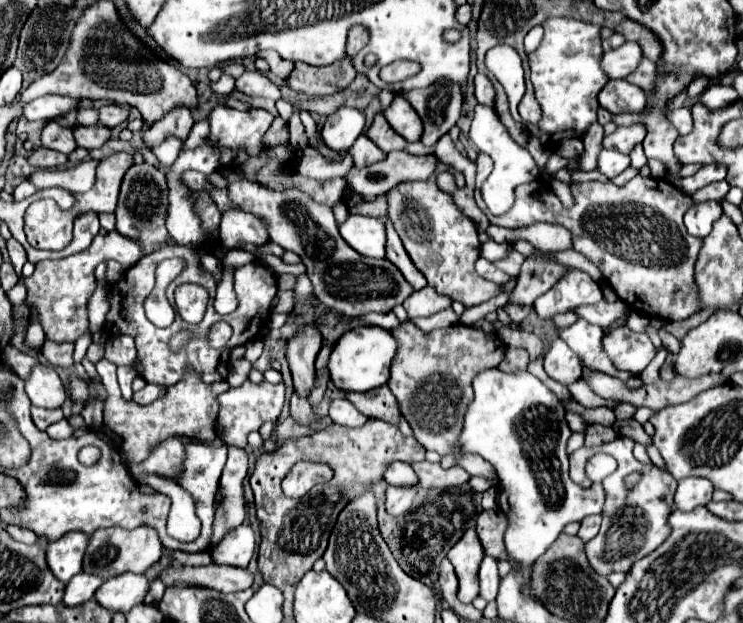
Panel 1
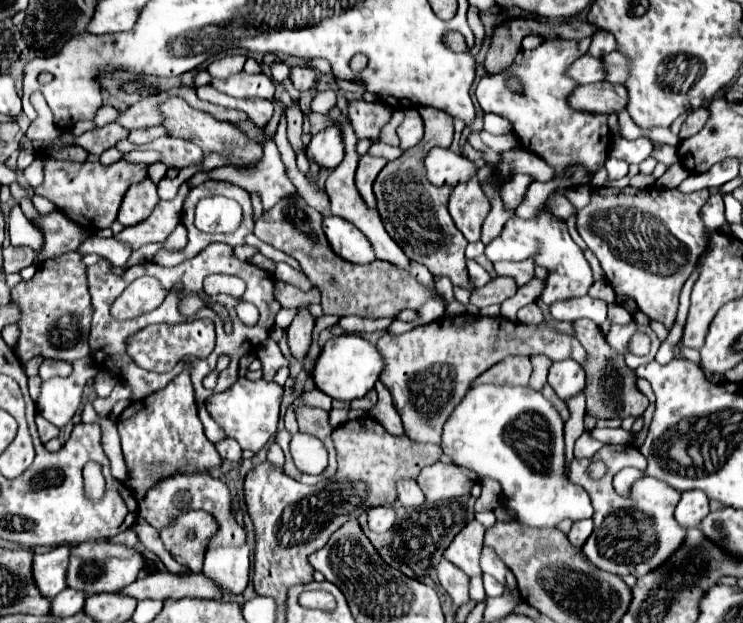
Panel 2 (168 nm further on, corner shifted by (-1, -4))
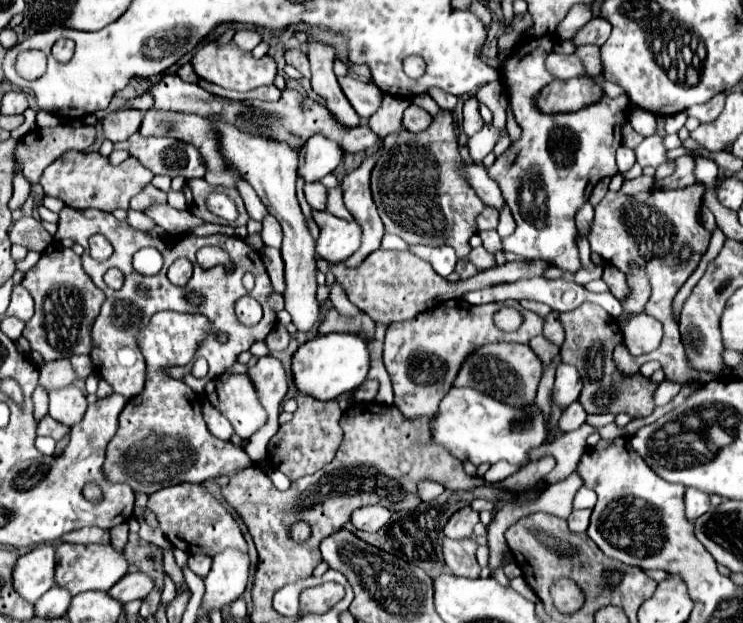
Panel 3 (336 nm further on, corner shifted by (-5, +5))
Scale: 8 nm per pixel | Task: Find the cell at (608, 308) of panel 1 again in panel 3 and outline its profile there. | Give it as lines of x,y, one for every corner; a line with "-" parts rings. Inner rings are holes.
546,277
520,279
520,281
514,281
514,283
500,283
500,285
492,285
492,287
486,287
486,289
468,291
468,293
464,293
464,299
472,305
482,305
482,303
492,303
492,301
508,301
508,299
516,299
516,301
534,299
534,301
546,303
548,307
552,307
554,311
560,311
560,313
562,311
572,311
578,305
582,305
584,301
590,301
590,303
596,303
596,305
604,307
612,317
618,317
622,313
622,305
612,293
608,293
608,291
606,293
590,293
582,285
574,283
572,279
546,279

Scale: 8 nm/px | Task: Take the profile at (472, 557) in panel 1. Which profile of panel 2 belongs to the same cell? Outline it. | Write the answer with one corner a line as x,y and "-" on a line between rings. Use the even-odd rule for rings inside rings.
468,522
468,526
454,538
454,542
444,552
444,558
458,566
468,578
480,576
480,554
484,546
484,526
480,522

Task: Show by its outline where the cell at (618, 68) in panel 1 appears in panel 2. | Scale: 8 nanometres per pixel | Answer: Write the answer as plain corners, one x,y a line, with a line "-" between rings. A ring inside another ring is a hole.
584,54
582,58
578,58
572,64
572,70
568,70
568,74
572,78
576,78
576,82
580,84
592,84
592,82
602,82
606,78
606,70
604,70
604,60
602,58
594,58
590,54

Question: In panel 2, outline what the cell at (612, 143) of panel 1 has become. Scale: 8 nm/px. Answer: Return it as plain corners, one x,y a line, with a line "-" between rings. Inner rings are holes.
614,136
612,140
612,148
610,148
610,156
626,160
628,164
640,164
642,160
646,160
652,152
652,140
642,136
636,140
626,140
620,136

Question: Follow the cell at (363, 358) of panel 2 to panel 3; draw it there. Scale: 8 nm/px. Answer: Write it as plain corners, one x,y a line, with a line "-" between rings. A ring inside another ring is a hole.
330,333
316,335
298,347
292,355
292,379
300,393
314,397
318,401
332,401
356,387
366,379
370,365
370,355
366,343
350,333

